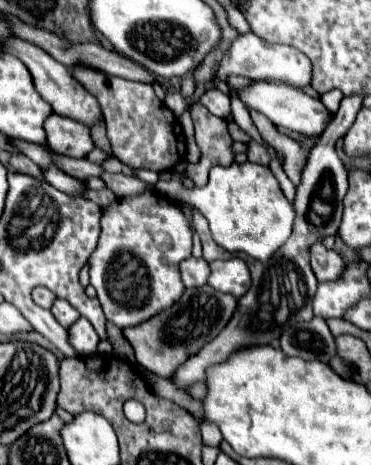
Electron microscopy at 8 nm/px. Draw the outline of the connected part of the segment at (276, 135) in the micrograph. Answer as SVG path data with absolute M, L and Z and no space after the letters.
M251 110L249 114L251 114L251 118L253 118L253 122L255 122L257 130L259 130L259 134L261 134L271 146L275 146L277 150L281 150L281 152L285 154L285 166L283 166L283 168L285 168L285 174L291 178L293 184L299 184L299 182L301 182L303 164L305 164L305 154L303 154L301 146L299 146L293 138L285 136L283 132L279 132L279 130L275 128L275 124L271 124L271 120L267 120L265 116L257 114L255 110Z

